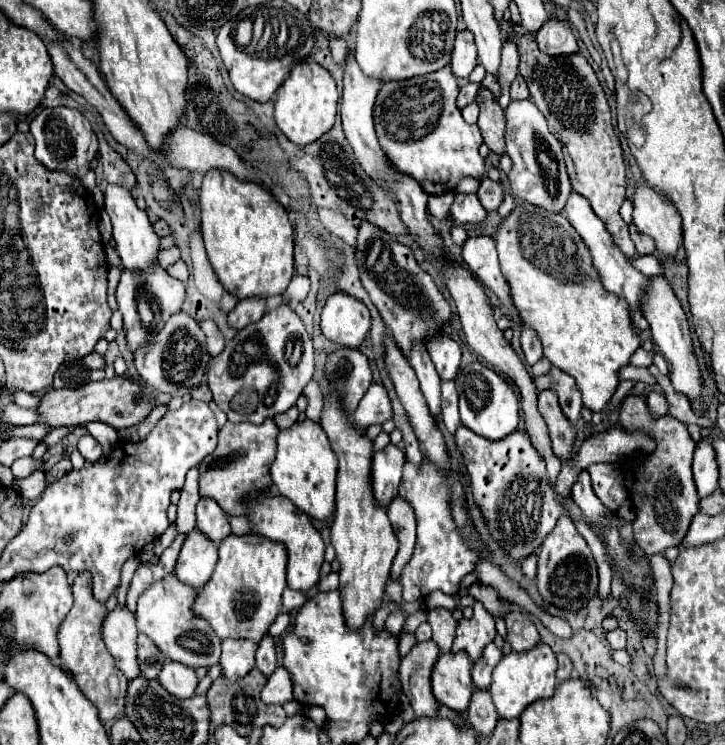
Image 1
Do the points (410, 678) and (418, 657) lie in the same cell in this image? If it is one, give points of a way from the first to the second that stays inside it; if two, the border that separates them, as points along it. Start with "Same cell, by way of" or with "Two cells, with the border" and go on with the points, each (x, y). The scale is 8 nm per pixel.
Same cell, by way of (418, 670)

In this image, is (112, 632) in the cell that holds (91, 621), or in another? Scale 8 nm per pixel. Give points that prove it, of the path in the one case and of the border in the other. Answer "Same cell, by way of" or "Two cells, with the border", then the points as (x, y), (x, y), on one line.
Two cells, with the border (108, 612), (102, 625), (103, 642), (113, 657), (114, 665), (123, 672), (128, 681)

